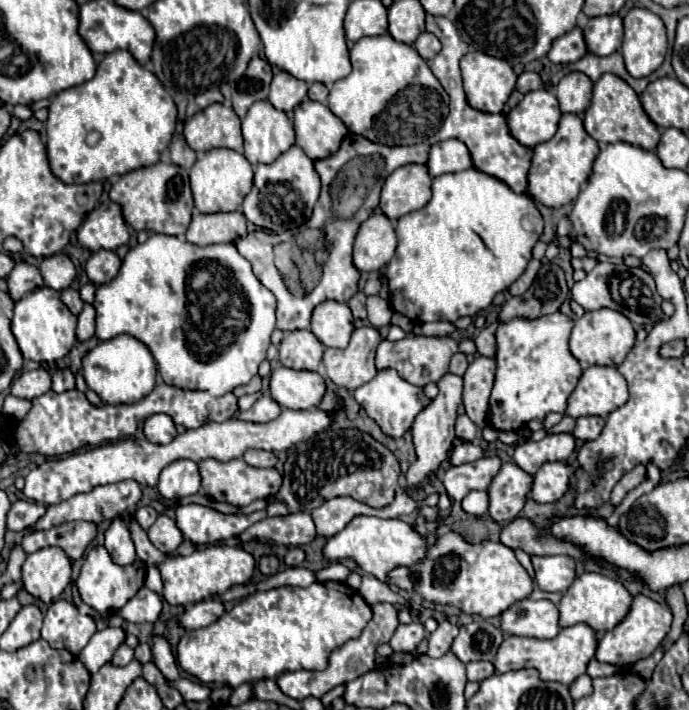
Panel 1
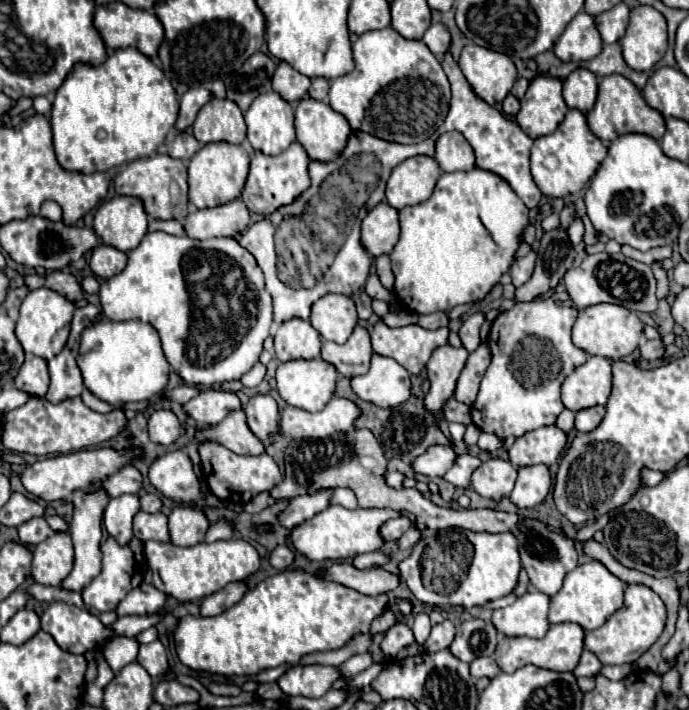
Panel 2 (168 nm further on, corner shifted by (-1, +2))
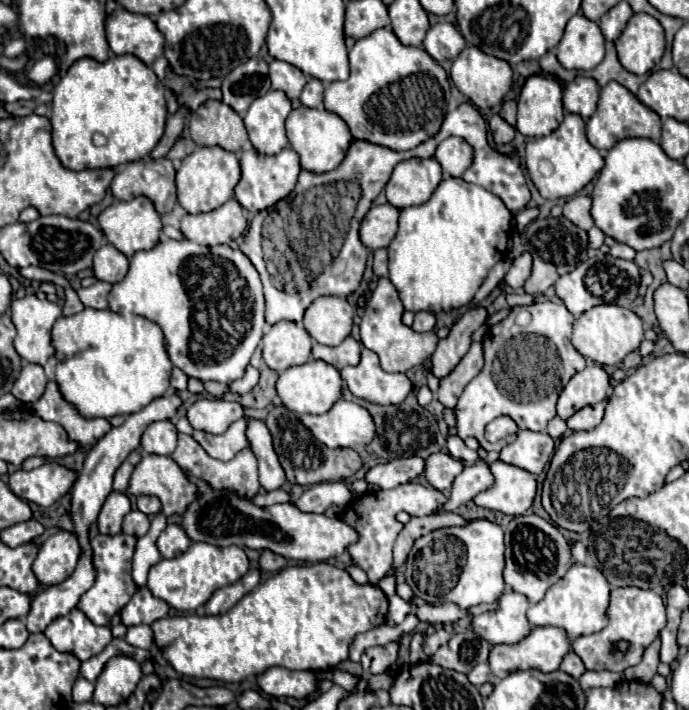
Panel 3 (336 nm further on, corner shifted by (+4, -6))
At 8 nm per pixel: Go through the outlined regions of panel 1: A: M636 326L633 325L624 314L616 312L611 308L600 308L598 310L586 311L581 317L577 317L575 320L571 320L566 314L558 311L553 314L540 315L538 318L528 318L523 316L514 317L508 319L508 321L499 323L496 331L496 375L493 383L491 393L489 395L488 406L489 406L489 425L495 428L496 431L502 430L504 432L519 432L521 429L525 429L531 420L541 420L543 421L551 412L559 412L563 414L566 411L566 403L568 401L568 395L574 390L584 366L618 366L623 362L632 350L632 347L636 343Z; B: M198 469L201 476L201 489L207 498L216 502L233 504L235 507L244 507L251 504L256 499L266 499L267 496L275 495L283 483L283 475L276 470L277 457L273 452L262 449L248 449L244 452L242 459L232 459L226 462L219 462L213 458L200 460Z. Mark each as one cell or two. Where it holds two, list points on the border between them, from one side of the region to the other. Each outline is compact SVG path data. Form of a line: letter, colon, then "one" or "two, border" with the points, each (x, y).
A: two, border (574, 320), (568, 337), (568, 348), (571, 354), (583, 366)
B: two, border (242, 459), (249, 465), (256, 467), (274, 467)

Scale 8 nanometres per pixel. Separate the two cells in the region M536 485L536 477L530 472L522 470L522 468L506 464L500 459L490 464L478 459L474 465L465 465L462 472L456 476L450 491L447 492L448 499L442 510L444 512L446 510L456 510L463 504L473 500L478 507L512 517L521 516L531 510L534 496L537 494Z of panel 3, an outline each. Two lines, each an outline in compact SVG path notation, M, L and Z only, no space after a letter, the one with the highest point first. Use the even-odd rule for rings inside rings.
M478 459L474 465L465 465L447 492L448 499L442 510L444 512L456 510L463 504L469 503L477 494L492 487L493 482L494 476L484 460Z
M500 459L488 464L488 468L494 476L492 487L477 494L473 502L478 507L512 517L530 512L537 494L536 477Z

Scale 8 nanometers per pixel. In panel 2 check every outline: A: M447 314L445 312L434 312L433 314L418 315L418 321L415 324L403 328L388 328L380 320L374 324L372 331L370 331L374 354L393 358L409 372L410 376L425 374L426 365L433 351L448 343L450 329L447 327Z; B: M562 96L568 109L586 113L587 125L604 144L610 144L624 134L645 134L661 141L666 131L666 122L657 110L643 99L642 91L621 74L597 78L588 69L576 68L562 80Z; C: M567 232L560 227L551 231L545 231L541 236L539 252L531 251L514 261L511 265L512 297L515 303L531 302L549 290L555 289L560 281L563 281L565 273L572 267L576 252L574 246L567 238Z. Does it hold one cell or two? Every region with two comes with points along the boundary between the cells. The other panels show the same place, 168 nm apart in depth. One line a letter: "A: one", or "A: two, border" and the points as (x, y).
A: two, border (416, 322), (418, 325), (432, 330), (442, 325), (446, 327)
B: two, border (599, 78), (596, 98), (592, 108), (586, 113)
C: two, border (536, 252), (535, 265), (530, 278), (513, 289)

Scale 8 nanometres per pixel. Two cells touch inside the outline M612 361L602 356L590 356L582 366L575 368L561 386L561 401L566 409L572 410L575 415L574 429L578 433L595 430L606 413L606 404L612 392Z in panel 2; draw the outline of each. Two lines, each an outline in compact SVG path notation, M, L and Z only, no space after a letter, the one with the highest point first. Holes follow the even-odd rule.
M588 355L585 364L575 368L563 381L561 401L574 413L606 405L612 392L612 381L612 361Z
M606 405L593 406L593 408L585 408L574 413L574 429L578 433L592 432L595 430L606 413Z

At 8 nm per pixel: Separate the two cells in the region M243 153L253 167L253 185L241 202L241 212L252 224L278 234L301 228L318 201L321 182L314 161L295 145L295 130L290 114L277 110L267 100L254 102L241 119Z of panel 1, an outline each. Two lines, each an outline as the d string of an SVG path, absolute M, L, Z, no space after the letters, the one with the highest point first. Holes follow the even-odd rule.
M268 99L256 101L250 106L244 119L241 119L241 131L243 134L243 153L252 165L272 163L285 150L295 146L292 116L277 110Z
M291 146L274 162L254 165L252 189L241 202L241 212L247 221L264 231L278 234L288 230L290 233L310 218L320 191L321 182L314 170L314 161L299 146Z

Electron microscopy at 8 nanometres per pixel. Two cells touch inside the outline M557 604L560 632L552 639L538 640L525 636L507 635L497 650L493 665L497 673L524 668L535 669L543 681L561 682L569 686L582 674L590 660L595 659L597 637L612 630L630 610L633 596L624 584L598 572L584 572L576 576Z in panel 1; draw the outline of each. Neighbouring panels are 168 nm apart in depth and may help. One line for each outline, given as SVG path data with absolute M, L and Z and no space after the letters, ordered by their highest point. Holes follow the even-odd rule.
M584 572L581 576L576 576L563 595L557 604L558 625L565 628L573 624L588 624L598 635L612 630L621 619L625 618L633 598L622 582L598 572Z
M583 623L561 627L558 635L548 640L505 634L502 645L493 659L493 665L497 673L532 668L539 673L543 681L561 682L569 686L578 676L586 673L588 663L595 659L597 637L598 633Z

